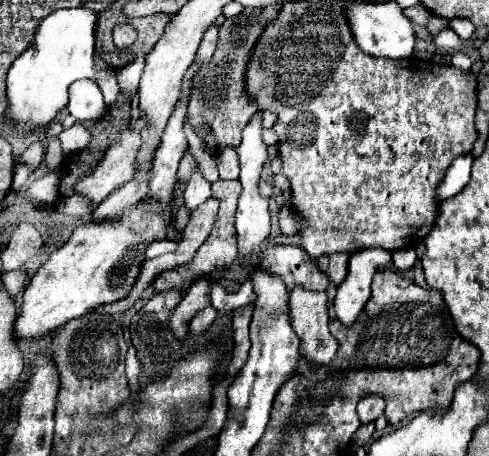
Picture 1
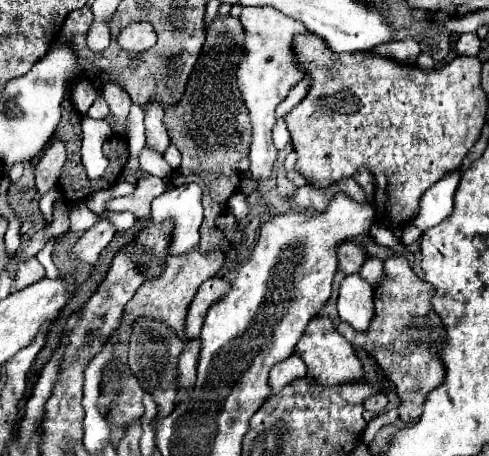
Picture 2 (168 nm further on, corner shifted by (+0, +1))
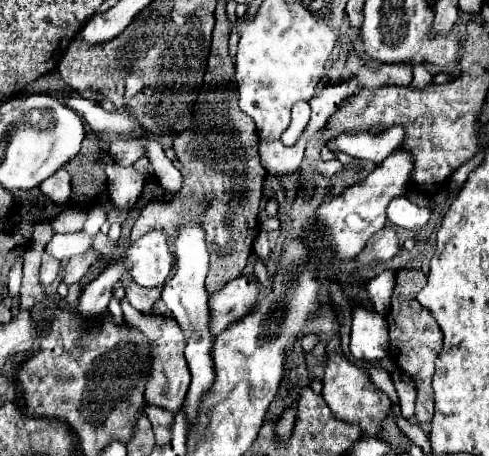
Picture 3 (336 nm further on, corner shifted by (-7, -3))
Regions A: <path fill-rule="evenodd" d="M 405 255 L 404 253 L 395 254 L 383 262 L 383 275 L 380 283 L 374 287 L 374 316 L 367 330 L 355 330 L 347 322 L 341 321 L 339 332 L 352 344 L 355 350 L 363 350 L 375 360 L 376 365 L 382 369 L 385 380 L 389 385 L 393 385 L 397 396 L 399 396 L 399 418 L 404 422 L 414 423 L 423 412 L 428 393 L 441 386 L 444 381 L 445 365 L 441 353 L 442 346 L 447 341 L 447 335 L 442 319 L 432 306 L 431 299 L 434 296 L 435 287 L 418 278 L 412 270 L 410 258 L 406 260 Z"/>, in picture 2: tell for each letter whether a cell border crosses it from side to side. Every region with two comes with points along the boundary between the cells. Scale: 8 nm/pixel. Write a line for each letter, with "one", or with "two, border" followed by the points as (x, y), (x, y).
A: one

